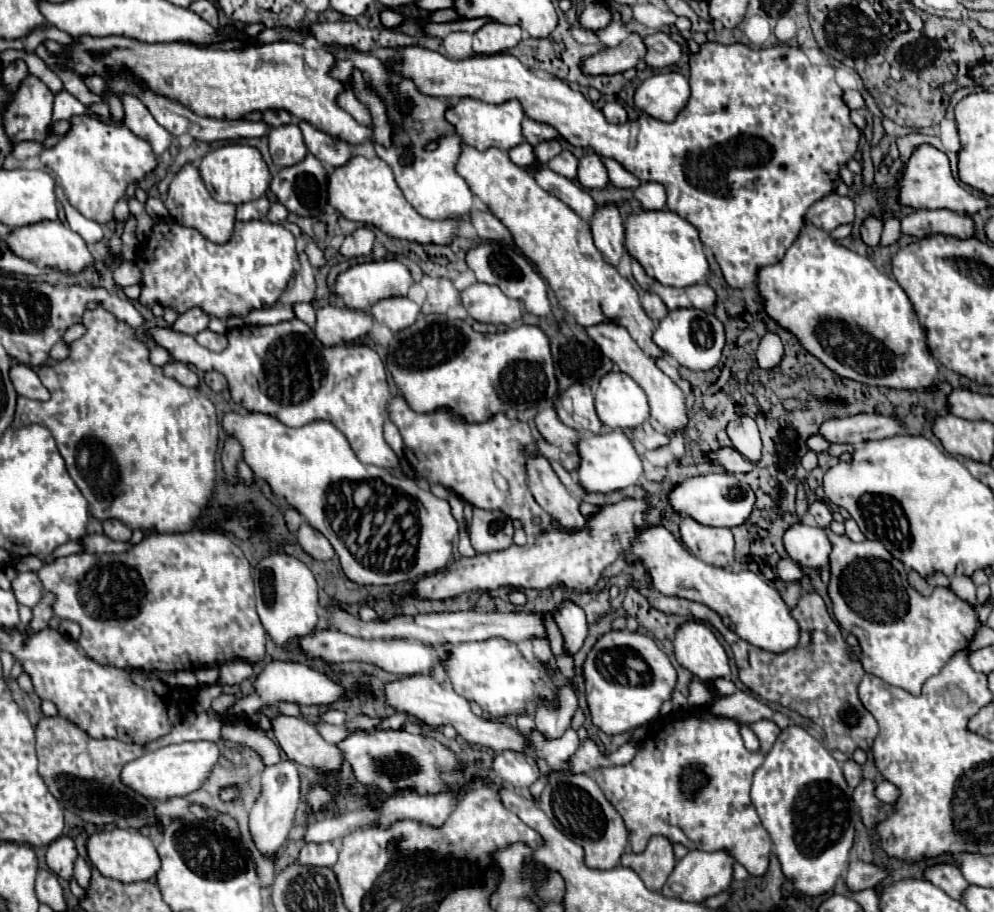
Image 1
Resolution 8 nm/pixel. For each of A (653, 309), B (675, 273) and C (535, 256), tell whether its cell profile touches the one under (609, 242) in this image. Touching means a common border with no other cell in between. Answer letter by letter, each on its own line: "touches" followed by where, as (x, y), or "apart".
A: apart
B: touches (624, 236)
C: touches (598, 248)

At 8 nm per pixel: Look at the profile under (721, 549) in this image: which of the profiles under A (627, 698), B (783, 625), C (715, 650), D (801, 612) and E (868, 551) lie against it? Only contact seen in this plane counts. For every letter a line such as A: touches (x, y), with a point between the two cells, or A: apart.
A: apart
B: touches (701, 559)
C: apart
D: apart
E: apart

